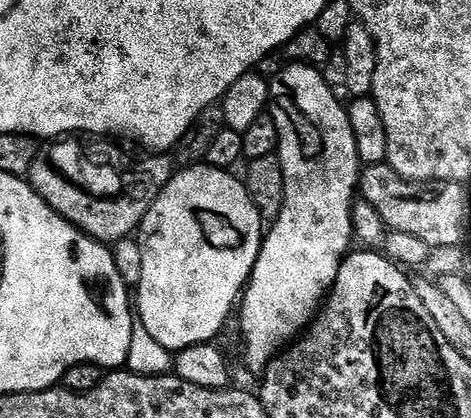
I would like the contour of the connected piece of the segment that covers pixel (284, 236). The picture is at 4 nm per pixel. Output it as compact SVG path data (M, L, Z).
M288 62L285 65L270 80L270 115L278 126L278 159L284 175L284 201L282 210L267 229L258 262L238 304L240 332L244 335L244 364L256 374L264 373L268 363L307 329L332 291L340 264L354 244L352 215L362 175L347 107L343 103L340 105L323 74L311 68L311 63Z

